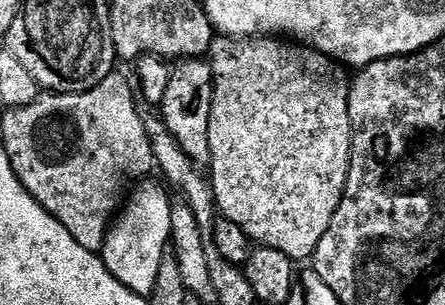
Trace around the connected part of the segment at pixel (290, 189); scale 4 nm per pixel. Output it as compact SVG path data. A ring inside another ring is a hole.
M216 35L209 63L215 83L209 118L209 179L222 219L237 222L256 245L281 250L292 262L310 261L347 185L351 165L348 73L324 52L283 38Z

